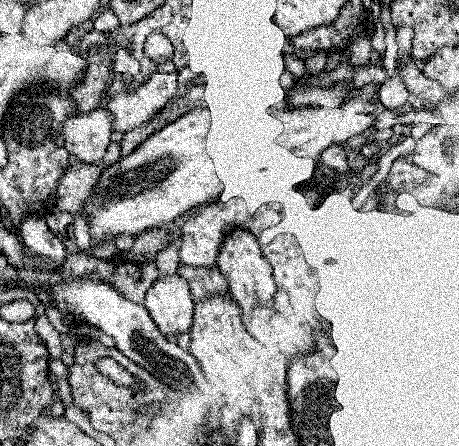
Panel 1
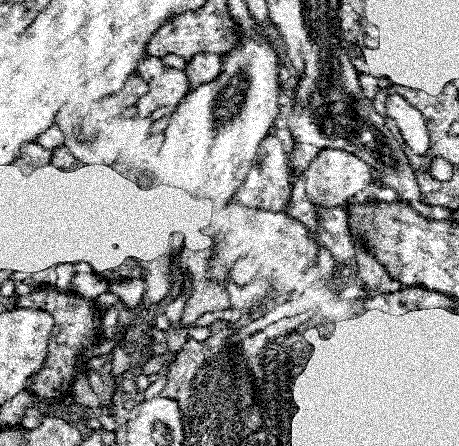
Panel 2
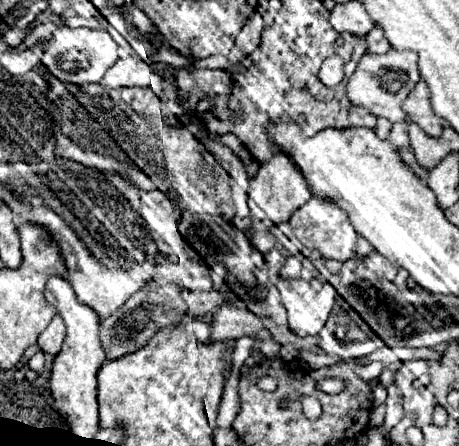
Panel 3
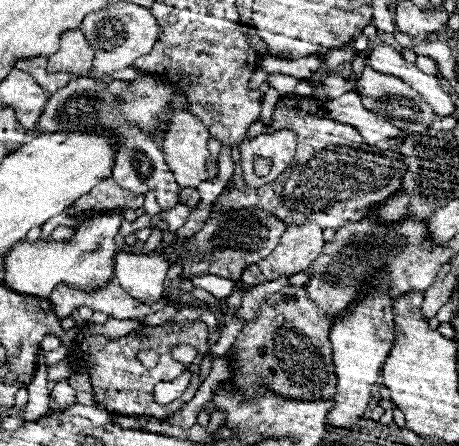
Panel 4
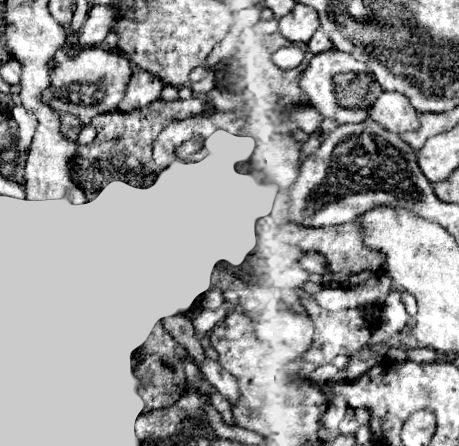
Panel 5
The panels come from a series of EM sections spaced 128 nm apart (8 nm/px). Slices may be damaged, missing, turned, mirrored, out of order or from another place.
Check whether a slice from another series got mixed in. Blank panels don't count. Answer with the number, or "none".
none

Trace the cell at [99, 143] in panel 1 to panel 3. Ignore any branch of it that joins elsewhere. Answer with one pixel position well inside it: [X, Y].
[428, 151]

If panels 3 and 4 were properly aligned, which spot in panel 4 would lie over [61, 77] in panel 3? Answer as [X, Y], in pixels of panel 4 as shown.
[419, 130]

